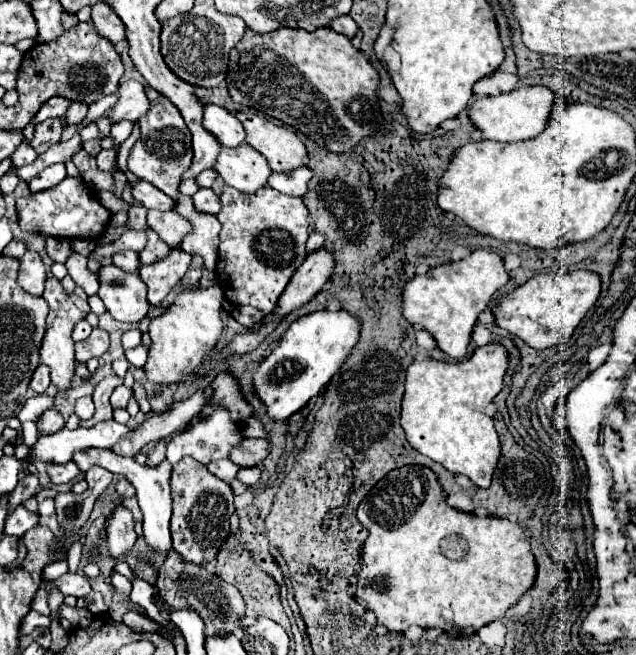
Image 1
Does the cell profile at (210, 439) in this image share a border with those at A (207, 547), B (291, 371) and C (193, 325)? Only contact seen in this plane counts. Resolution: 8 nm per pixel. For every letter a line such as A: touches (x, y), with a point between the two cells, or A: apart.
A: touches (192, 458)
B: apart
C: apart

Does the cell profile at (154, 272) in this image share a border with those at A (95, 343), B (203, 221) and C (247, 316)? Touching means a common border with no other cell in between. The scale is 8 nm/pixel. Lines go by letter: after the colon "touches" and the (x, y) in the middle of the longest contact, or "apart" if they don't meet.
A: apart
B: touches (186, 251)
C: apart

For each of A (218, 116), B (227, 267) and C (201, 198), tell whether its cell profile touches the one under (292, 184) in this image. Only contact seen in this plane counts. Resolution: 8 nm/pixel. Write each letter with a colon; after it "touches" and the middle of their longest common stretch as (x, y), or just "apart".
A: apart
B: touches (283, 192)
C: apart

